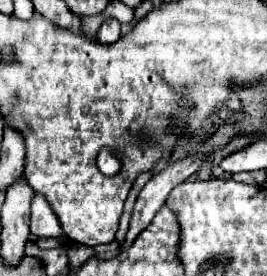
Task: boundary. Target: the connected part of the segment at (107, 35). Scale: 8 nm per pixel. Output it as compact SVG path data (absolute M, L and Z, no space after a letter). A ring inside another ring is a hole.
M104 21L98 29L100 43L114 43L120 39L120 23L118 21Z

